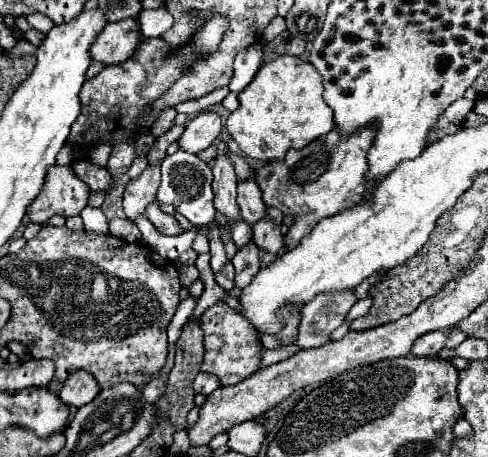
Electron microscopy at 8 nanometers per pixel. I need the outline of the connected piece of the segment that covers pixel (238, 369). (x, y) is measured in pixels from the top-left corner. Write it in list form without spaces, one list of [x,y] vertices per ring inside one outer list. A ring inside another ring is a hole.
[[[219,302],[203,312],[201,318],[205,332],[205,360],[201,364],[201,372],[211,372],[221,378],[223,386],[237,384],[249,378],[261,366],[261,342],[259,334],[249,326],[247,318],[229,308],[225,302]]]

